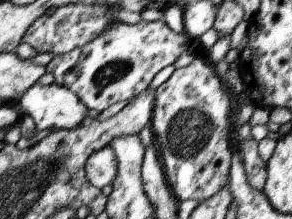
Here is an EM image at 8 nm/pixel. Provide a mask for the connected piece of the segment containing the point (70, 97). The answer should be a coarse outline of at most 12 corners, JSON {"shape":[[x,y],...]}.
{"shape":[[33,84],[17,101],[39,131],[73,131],[87,107],[68,87]]}

